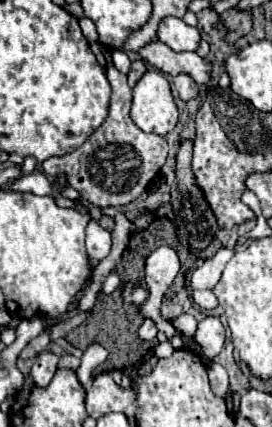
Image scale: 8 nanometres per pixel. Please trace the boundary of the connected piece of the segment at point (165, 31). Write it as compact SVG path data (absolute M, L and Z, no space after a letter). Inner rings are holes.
M168 16L158 26L158 40L170 46L174 52L186 52L186 50L194 52L200 44L200 32L182 22L180 18Z

